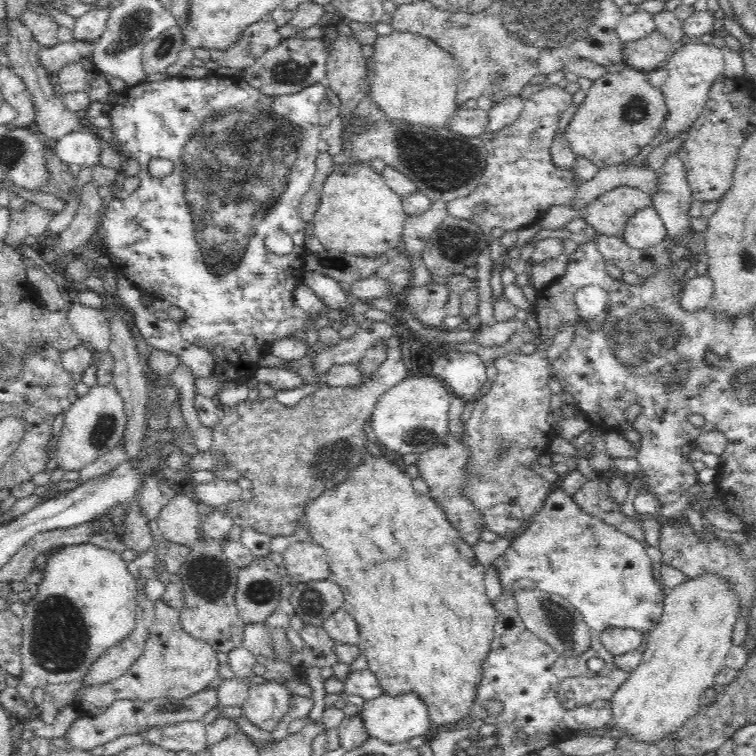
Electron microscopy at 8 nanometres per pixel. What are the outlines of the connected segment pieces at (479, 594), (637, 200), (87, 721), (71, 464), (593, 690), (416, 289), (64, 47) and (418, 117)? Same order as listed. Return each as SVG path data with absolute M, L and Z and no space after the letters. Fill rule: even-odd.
M390 453L384 456L364 456L362 466L358 466L352 476L348 476L346 484L338 486L338 490L328 490L320 498L305 508L309 532L312 540L326 549L328 564L330 564L332 580L340 586L344 593L346 609L356 619L359 630L357 647L367 660L368 668L373 671L382 687L383 694L397 697L408 693L416 693L430 712L430 730L450 728L450 724L460 722L462 718L471 715L480 682L483 677L483 662L491 649L494 640L494 627L497 623L497 610L486 594L484 585L484 568L476 559L472 545L460 537L458 530L448 521L446 514L428 495L417 494L412 487L412 478L403 470L398 458Z
M616 186L612 190L605 192L588 203L584 208L584 218L588 225L596 230L596 234L606 234L608 236L622 235L626 223L639 210L645 209L653 204L652 198L643 190L632 186Z
M215 686L183 699L162 697L146 701L117 700L100 716L79 716L67 728L64 738L72 748L90 751L96 746L104 746L106 742L110 742L119 736L140 735L144 737L146 731L152 727L175 725L186 721L200 721L202 716L206 716L217 704L219 704L219 700Z
M110 382L107 385L90 387L82 396L65 412L61 434L57 443L58 468L64 473L69 470L82 470L82 468L95 462L100 456L114 450L114 447L123 440L127 425L127 414L124 399L118 389Z
M615 667L610 671L609 675L601 677L568 677L565 678L557 688L558 700L566 709L574 710L576 707L591 706L594 701L608 700L614 696L614 693L619 690L620 685L626 682L629 677L629 672L623 671Z
M434 278L424 286L411 286L406 308L415 314L422 325L440 328L446 317L444 306L450 298L450 291L444 281Z
M73 40L68 43L58 44L54 48L43 48L39 51L39 62L48 76L58 73L67 64L79 62L81 58L91 55L93 44L85 44L78 40Z
M393 31L390 36L379 36L373 47L375 77L370 82L370 98L386 113L386 118L398 119L416 127L447 127L458 110L456 94L462 73L454 58L430 38L414 32Z

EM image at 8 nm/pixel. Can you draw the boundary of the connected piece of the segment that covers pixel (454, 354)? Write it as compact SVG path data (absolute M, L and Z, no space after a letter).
M449 350L433 361L431 376L440 379L465 404L472 404L478 398L486 377L487 362L475 353Z

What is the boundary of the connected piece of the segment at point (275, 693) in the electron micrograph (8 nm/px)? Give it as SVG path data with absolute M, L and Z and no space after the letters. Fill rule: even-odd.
M266 680L249 688L242 713L256 724L256 728L268 730L278 737L281 734L278 726L290 710L290 696L292 692L281 680Z

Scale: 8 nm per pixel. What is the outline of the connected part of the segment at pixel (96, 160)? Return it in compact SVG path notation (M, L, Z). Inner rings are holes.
M87 129L64 135L53 144L53 149L67 165L96 166L100 165L102 144L96 131Z

